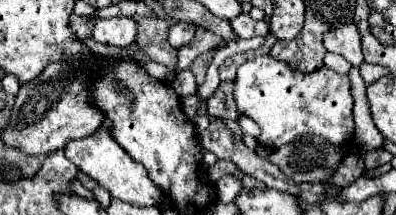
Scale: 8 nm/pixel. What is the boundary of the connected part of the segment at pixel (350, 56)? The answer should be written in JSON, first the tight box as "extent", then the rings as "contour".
{"extent":[323,22,363,66],"contour":[[[353,22],[343,24],[341,28],[329,30],[323,34],[323,46],[329,52],[341,54],[351,66],[361,66],[363,64],[363,52],[361,52],[361,38],[359,30]]]}

